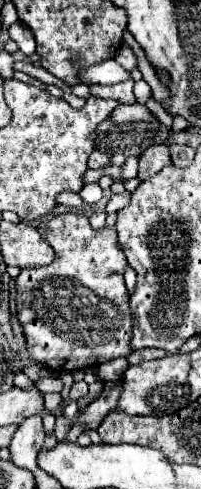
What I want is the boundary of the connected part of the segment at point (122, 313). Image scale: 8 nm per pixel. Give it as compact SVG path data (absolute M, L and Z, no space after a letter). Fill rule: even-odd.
M61 213L43 221L39 225L39 233L55 249L55 261L47 267L21 269L17 277L17 319L23 327L29 357L35 363L57 373L97 367L105 361L127 357L131 353L131 309L129 293L123 281L127 259L119 249L115 227L105 227L101 233L97 233L91 229L87 215Z

